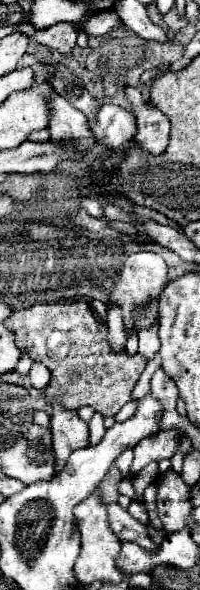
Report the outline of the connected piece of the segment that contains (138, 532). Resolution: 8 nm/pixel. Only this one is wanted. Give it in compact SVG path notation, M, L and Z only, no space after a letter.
M108 504L108 516L110 516L110 526L112 526L114 534L122 542L136 542L140 548L144 548L148 552L158 550L158 544L154 544L148 534L148 526L138 522L124 508L120 508L118 504Z

